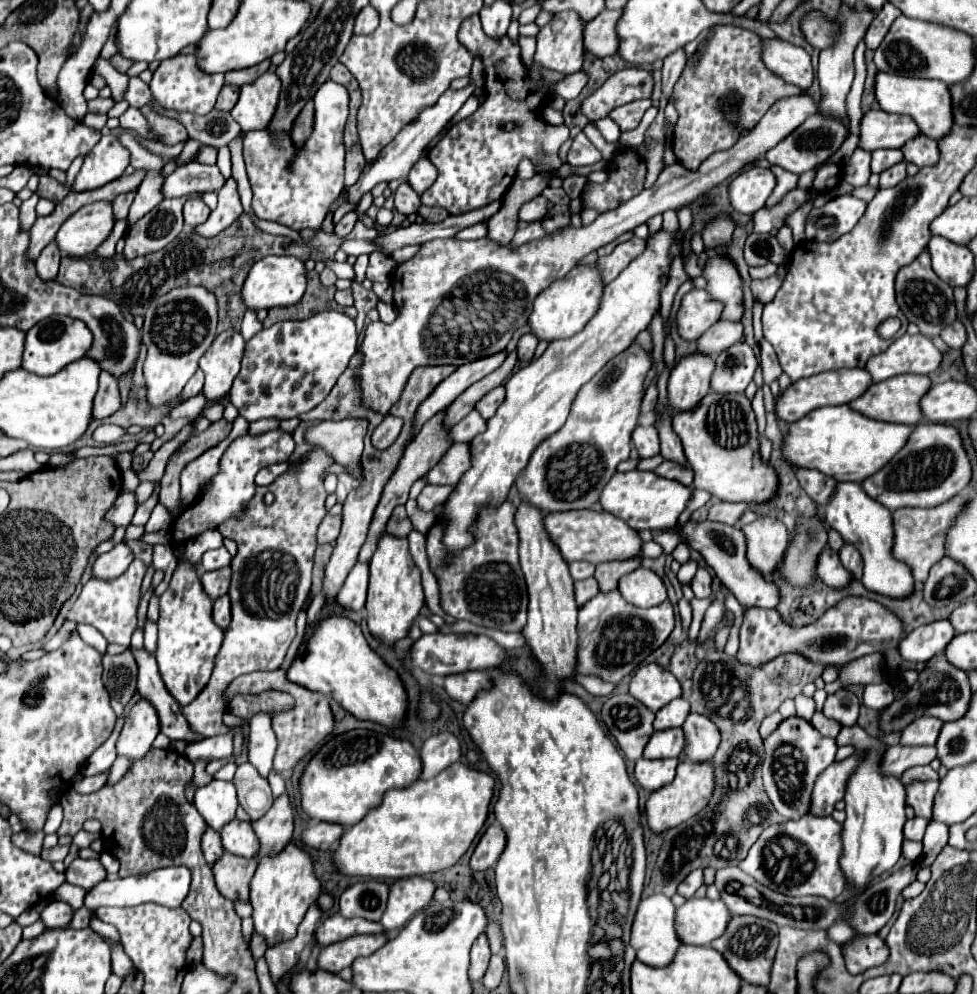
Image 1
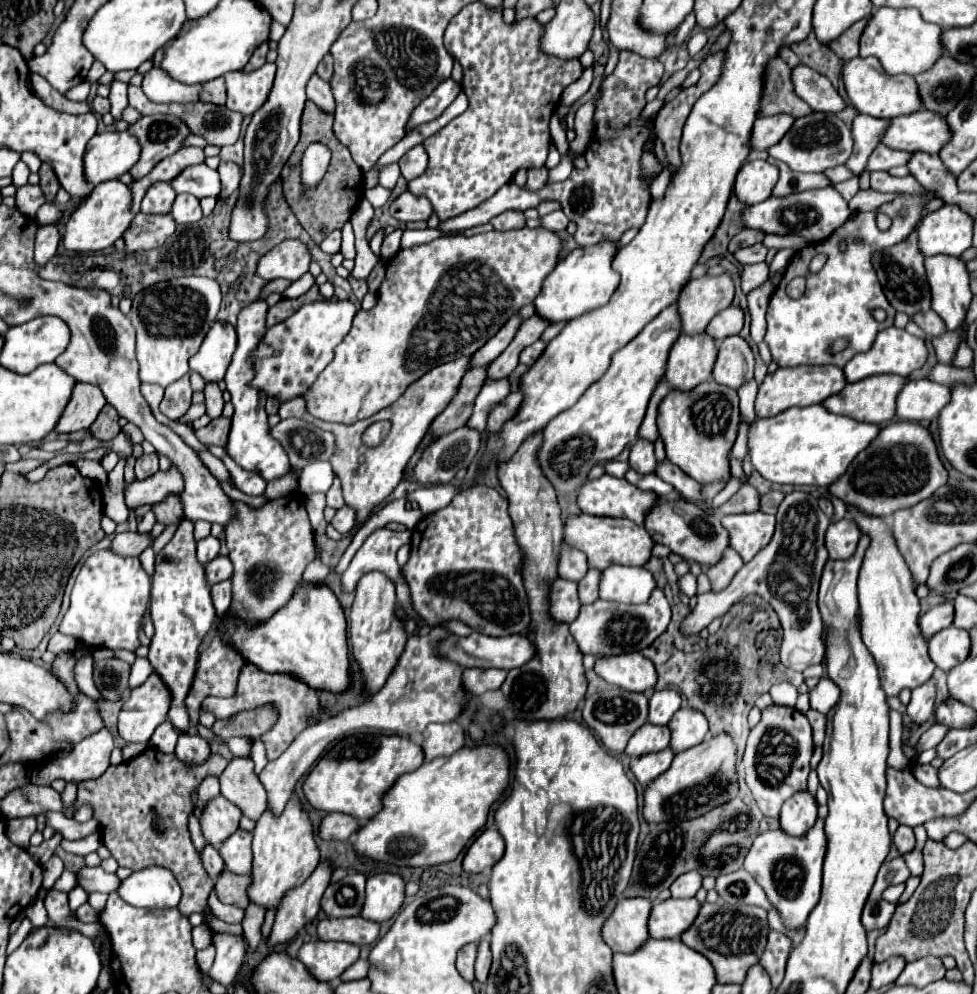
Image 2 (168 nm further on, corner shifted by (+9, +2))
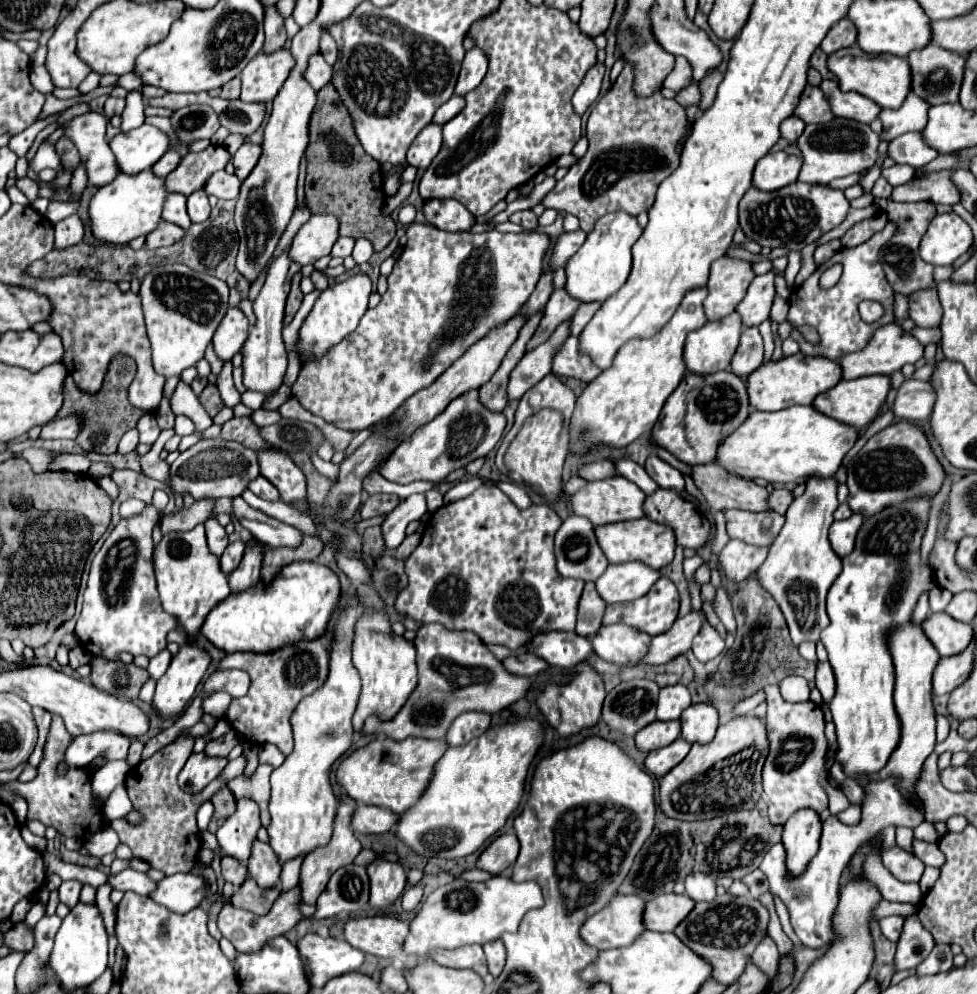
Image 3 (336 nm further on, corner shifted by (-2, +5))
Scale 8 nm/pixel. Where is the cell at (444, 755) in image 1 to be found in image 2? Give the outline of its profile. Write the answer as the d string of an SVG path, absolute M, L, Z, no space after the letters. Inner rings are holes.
M456 723L446 725L428 725L424 731L424 761L432 761L436 757L448 757L462 749L464 745L464 731Z

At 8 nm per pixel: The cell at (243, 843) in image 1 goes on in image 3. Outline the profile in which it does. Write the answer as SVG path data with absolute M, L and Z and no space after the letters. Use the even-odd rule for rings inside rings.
M255 842L251 860L249 860L249 876L261 886L261 888L275 888L279 886L279 874L281 874L281 862L279 856L275 856L273 848L265 842Z

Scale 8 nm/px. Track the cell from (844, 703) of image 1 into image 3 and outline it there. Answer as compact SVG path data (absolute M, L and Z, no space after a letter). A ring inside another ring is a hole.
M817 662L817 676L815 676L817 688L823 696L823 702L831 702L835 696L835 676L829 662Z

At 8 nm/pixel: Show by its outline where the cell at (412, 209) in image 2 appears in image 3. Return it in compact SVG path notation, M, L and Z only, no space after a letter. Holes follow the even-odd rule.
M427 200L423 206L429 224L447 232L469 232L475 226L475 216L455 200Z

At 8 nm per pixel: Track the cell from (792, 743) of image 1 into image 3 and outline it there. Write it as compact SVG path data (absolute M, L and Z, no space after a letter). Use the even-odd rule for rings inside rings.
M777 684L765 686L763 692L767 698L765 724L771 736L771 748L767 764L763 768L763 790L769 804L771 824L783 826L797 810L811 808L821 814L829 806L827 792L821 786L821 778L829 776L829 772L825 770L825 756L829 744L825 738L825 718L817 704L813 704L811 700L801 704L785 702L779 694Z

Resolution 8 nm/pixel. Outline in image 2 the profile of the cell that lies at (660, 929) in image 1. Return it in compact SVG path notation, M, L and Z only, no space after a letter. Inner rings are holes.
M646 897L620 899L614 913L602 927L604 941L614 953L638 951L648 941L648 919L652 901Z

